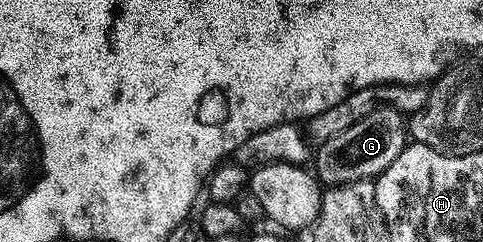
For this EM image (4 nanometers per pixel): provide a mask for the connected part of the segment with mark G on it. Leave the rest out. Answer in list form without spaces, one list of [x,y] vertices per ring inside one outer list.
[[[380,108],[372,112],[372,116],[364,116],[360,124],[352,124],[348,132],[340,132],[340,136],[332,136],[332,140],[322,142],[312,170],[326,188],[374,180],[384,172],[384,168],[388,168],[388,164],[392,164],[392,160],[396,160],[396,156],[400,156],[407,144],[408,126],[403,115],[389,108]]]

